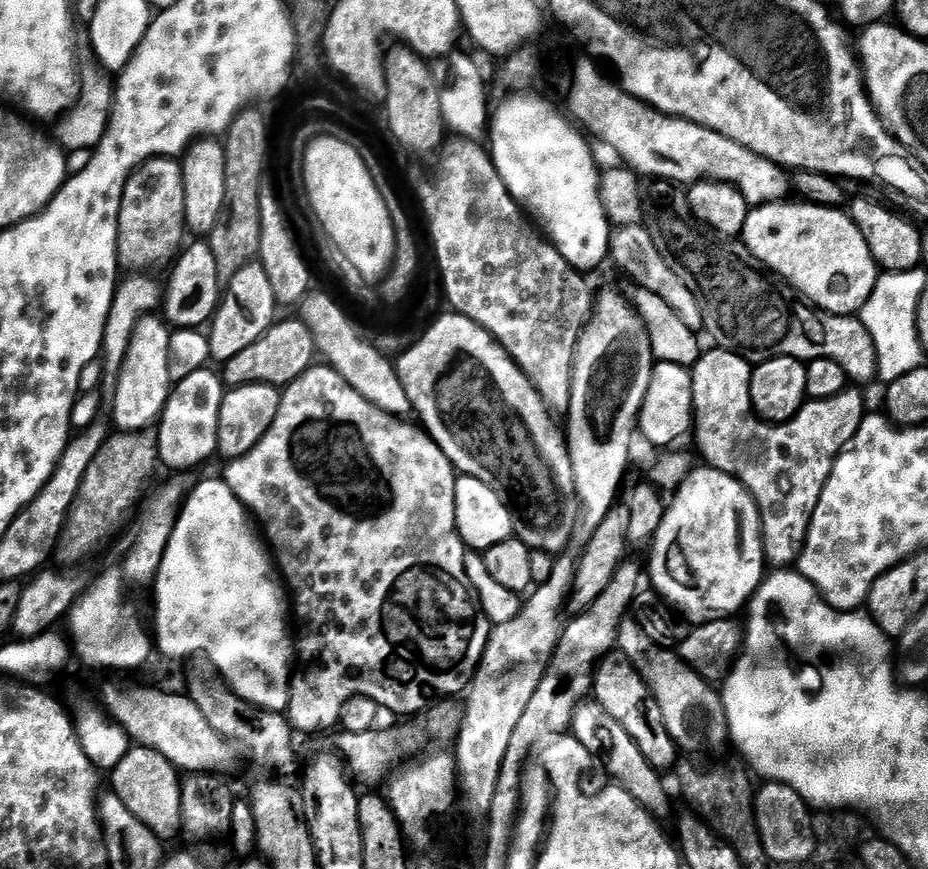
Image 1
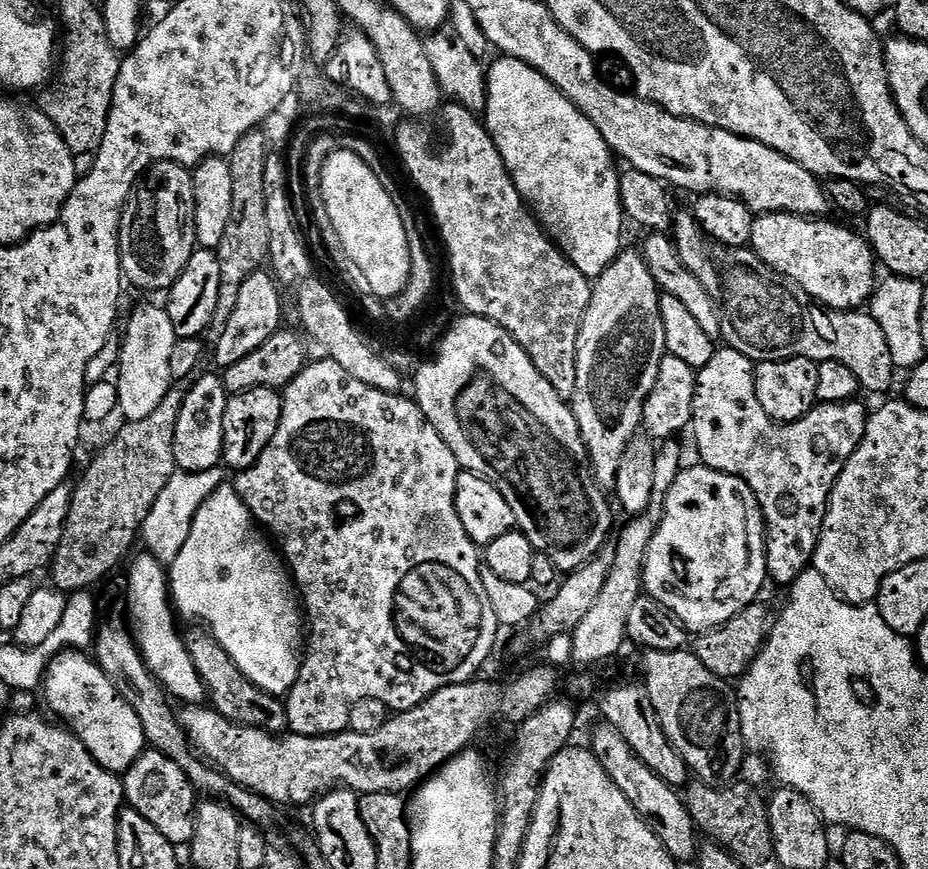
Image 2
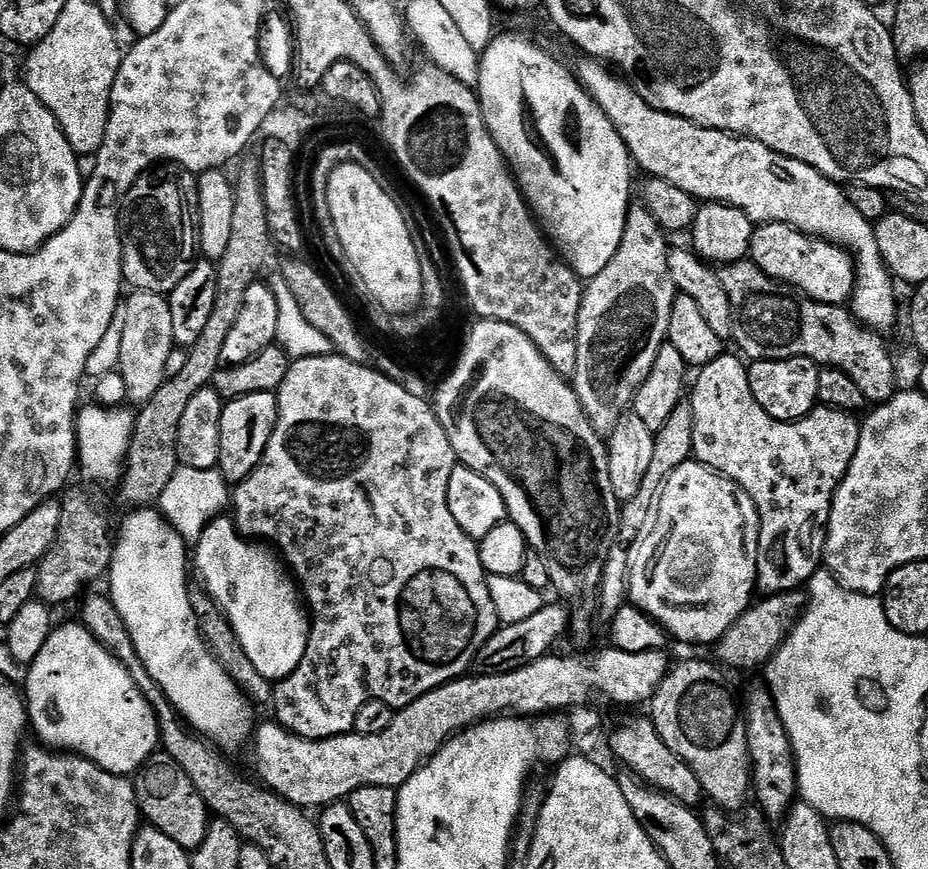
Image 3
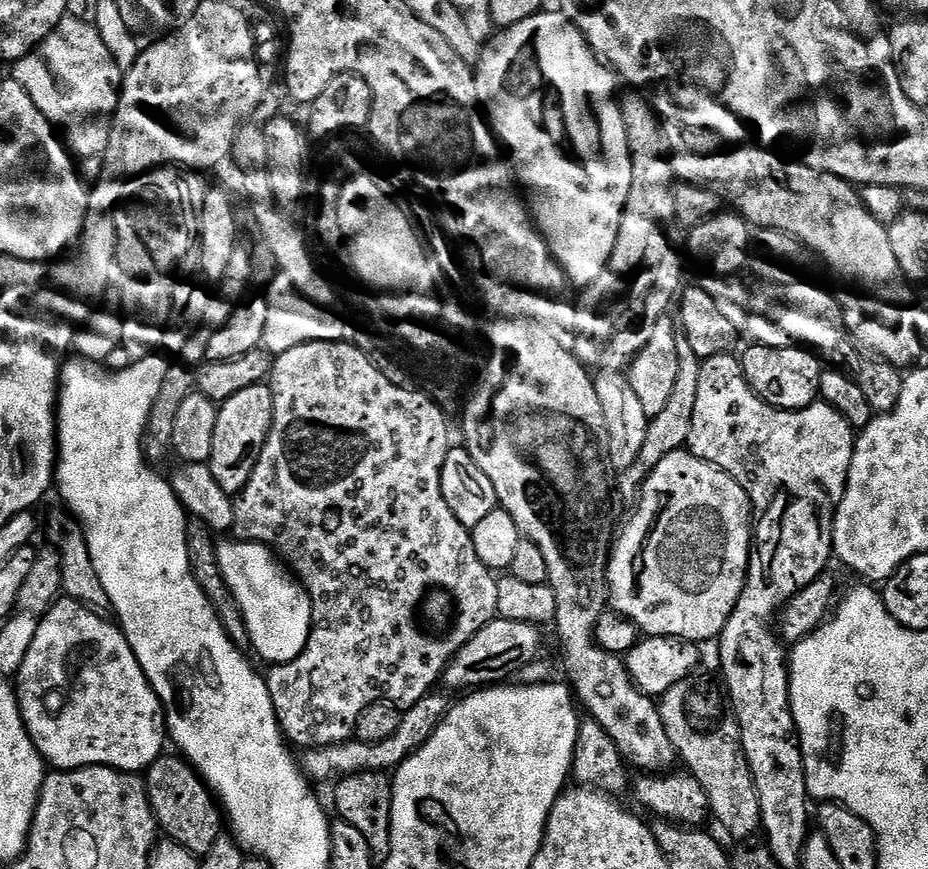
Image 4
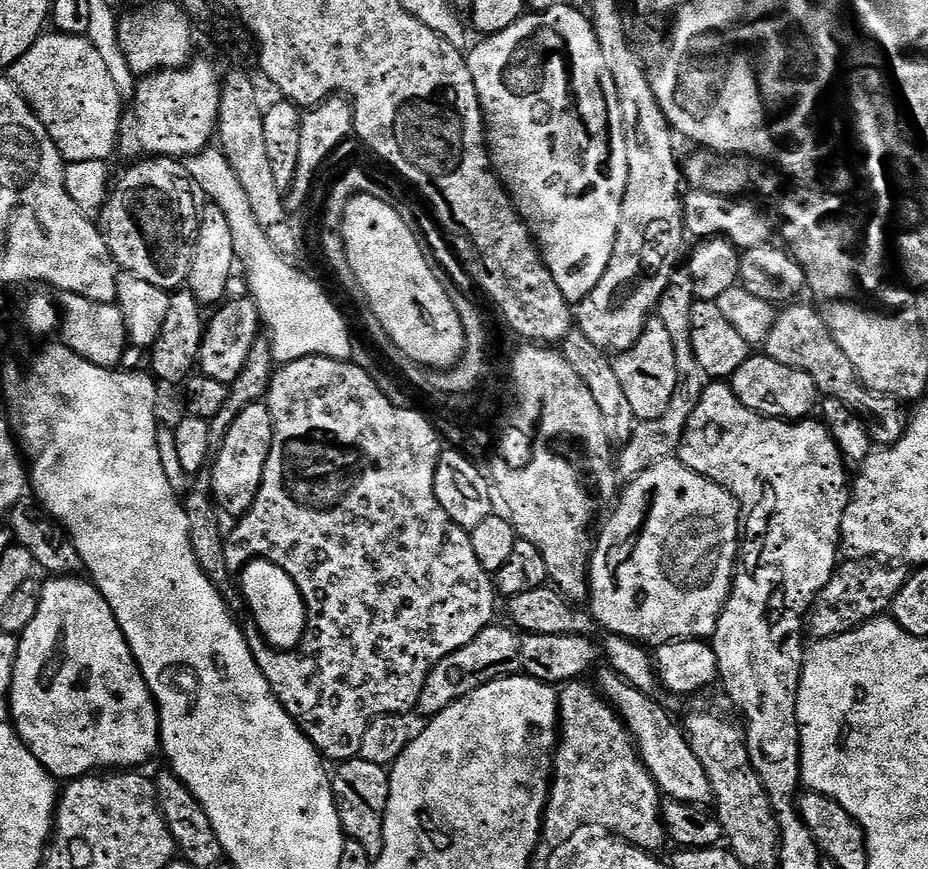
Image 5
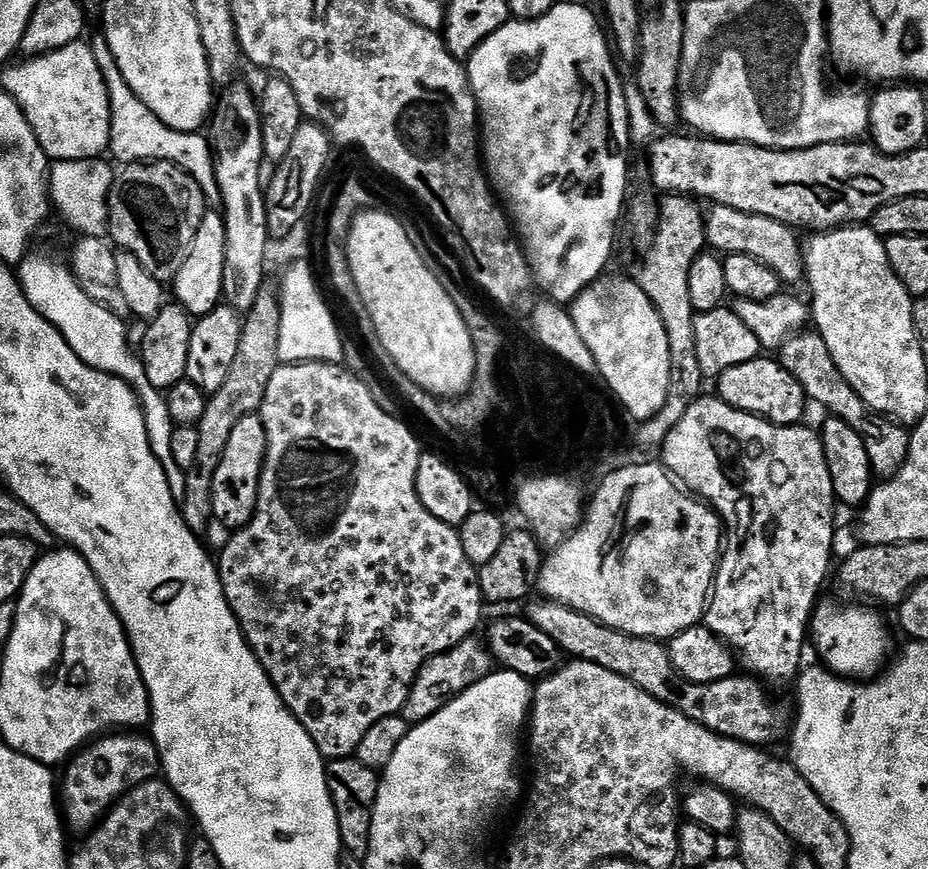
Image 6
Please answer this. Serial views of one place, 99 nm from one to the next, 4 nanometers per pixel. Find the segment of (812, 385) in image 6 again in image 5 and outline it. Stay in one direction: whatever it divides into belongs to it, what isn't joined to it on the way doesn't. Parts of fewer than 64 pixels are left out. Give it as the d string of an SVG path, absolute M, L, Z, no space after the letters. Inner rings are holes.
M789 303L777 315L774 326L762 345L763 351L770 358L774 358L774 362L782 362L782 366L790 366L794 370L810 374L821 397L842 402L850 411L856 413L868 428L873 445L891 446L898 443L908 429L909 409L904 409L907 407L892 396L880 396L867 388L858 378L854 362L850 362L842 346L834 342L819 308L811 303L800 303Z

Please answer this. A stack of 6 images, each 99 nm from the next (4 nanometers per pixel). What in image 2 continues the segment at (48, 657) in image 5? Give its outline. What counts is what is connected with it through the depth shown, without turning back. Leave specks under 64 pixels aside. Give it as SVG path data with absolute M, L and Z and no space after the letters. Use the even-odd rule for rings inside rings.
M80 650L60 652L48 663L48 672L44 676L42 693L53 717L59 718L86 746L89 754L101 764L107 772L123 774L128 767L146 750L146 741L142 722L138 722L138 714L120 696L120 692L110 682L110 678L96 665L91 655Z

